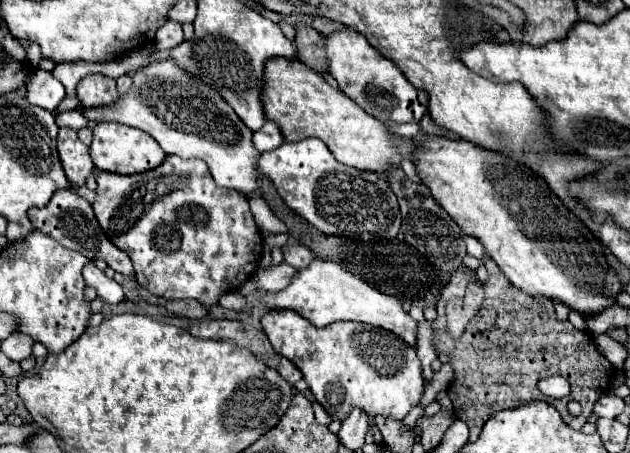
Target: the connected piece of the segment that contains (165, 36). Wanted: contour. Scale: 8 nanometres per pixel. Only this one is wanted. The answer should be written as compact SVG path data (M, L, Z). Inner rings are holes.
M168 20L162 28L158 28L154 42L156 42L156 48L158 48L158 50L170 50L170 48L182 44L182 42L184 42L182 24Z

